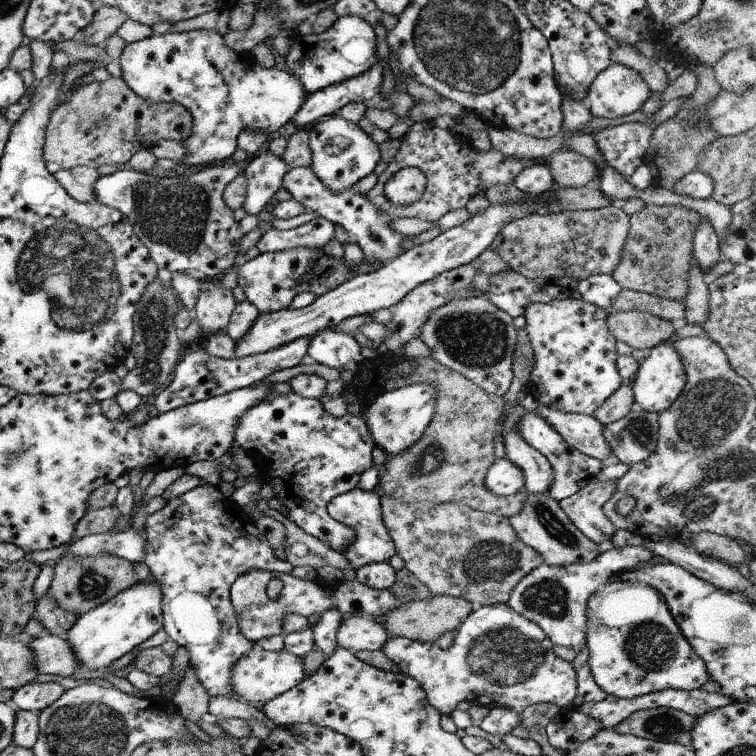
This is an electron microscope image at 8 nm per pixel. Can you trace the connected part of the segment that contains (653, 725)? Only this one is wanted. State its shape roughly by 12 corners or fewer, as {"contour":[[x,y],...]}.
{"contour":[[669,708],[636,711],[621,735],[691,745],[695,717]]}

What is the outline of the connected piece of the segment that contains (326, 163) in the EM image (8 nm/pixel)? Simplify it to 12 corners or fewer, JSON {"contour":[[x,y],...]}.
{"contour":[[337,116],[308,132],[312,174],[343,191],[373,173],[377,144]]}

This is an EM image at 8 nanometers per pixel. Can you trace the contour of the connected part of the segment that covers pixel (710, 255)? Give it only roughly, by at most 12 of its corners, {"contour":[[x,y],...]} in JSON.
{"contour":[[709,220],[693,232],[692,257],[704,274],[720,261],[717,236]]}

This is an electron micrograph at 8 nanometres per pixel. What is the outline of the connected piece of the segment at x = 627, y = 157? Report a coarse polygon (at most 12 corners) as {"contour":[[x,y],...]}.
{"contour":[[689,96],[667,102],[647,122],[592,134],[604,161],[628,179],[643,164],[653,128]]}

